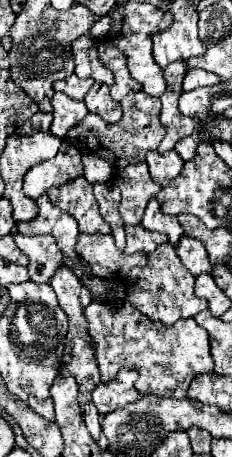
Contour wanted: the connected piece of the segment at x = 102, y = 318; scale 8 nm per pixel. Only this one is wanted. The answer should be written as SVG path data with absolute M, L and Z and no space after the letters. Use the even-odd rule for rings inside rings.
M126 299L92 301L86 309L86 319L90 325L90 337L96 345L102 381L116 379L120 369L134 369L138 373L134 387L140 395L154 393L160 397L184 399L190 381L196 375L210 373L214 367L208 333L194 319L164 325L136 311L136 307L132 307Z

